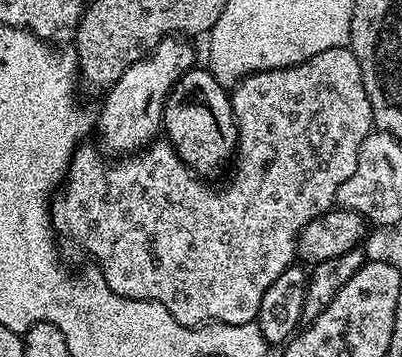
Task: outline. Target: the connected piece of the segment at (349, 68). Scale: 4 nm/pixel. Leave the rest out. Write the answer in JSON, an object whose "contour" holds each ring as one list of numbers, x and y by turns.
{"contour":[[349,47,320,51,320,55,312,55,312,59,292,67,273,69,267,73,253,73,251,77,246,77,233,86,230,102,238,124,238,148,232,162,234,174,227,185,217,189,214,183,191,173,185,163,178,158,170,142,165,139,151,141,149,146,137,155,123,156,119,160,122,161,119,165,109,165,89,143,83,143,74,152,65,182,52,201,52,224,55,234,59,238,67,237,68,240,75,241,84,252,91,253,94,256,93,264,102,270,108,287,112,287,116,295,160,303,181,325,191,327,211,323,239,325,257,318,265,291,280,278,285,269,295,264,298,234,304,227,308,227,308,223,335,208,340,183,346,182,352,176,352,171,356,171,360,147,366,136,374,129,374,116,368,91,364,91,360,63,356,63,356,55]]}

